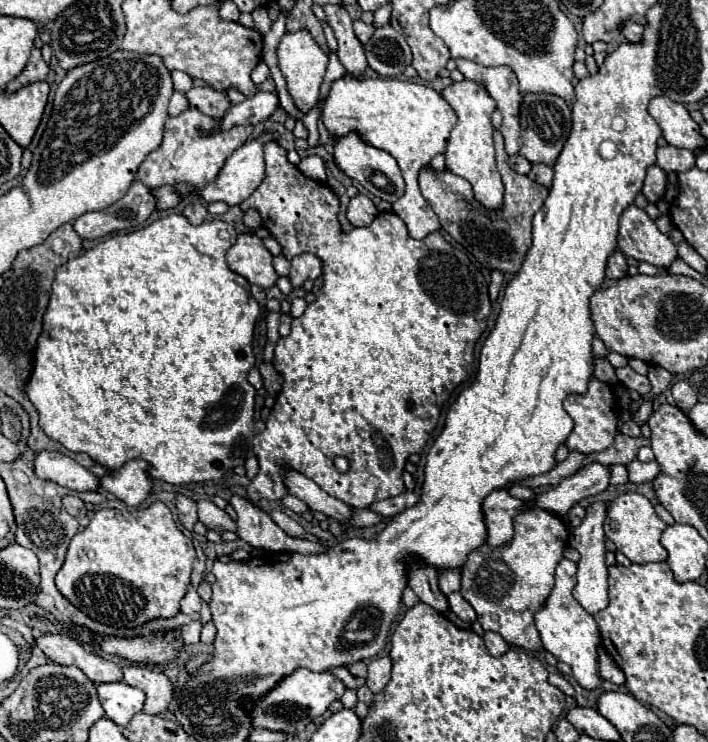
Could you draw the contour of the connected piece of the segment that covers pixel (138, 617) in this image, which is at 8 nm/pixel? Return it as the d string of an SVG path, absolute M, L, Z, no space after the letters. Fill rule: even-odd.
M152 502L144 510L100 510L92 516L90 524L72 538L64 566L56 574L56 586L90 618L116 628L136 628L154 618L172 618L180 612L180 600L188 590L194 558L192 540L184 536L172 512L162 502Z

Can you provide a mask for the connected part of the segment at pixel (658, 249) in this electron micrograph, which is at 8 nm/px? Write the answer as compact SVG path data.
M634 204L628 206L620 217L618 248L638 262L650 262L660 268L668 268L678 258L672 240L664 236L654 220Z

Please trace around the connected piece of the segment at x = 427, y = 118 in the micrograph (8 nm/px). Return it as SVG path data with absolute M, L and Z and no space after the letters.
M344 76L332 84L322 108L322 122L334 138L356 132L362 142L386 150L396 158L406 180L406 194L394 204L394 214L404 220L412 238L422 240L440 230L434 210L422 198L418 188L420 168L426 166L436 154L446 150L448 136L456 124L456 114L436 90L398 78Z

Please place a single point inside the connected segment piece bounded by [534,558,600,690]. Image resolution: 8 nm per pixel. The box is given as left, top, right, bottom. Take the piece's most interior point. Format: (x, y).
(567, 631)

